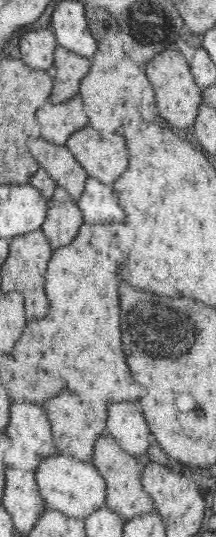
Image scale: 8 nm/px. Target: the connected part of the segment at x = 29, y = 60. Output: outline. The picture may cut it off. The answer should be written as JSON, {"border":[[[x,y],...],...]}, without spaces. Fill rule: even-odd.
{"border":[[[36,28],[21,35],[19,50],[21,59],[31,68],[37,70],[52,70],[53,52],[59,45],[53,30]]]}

